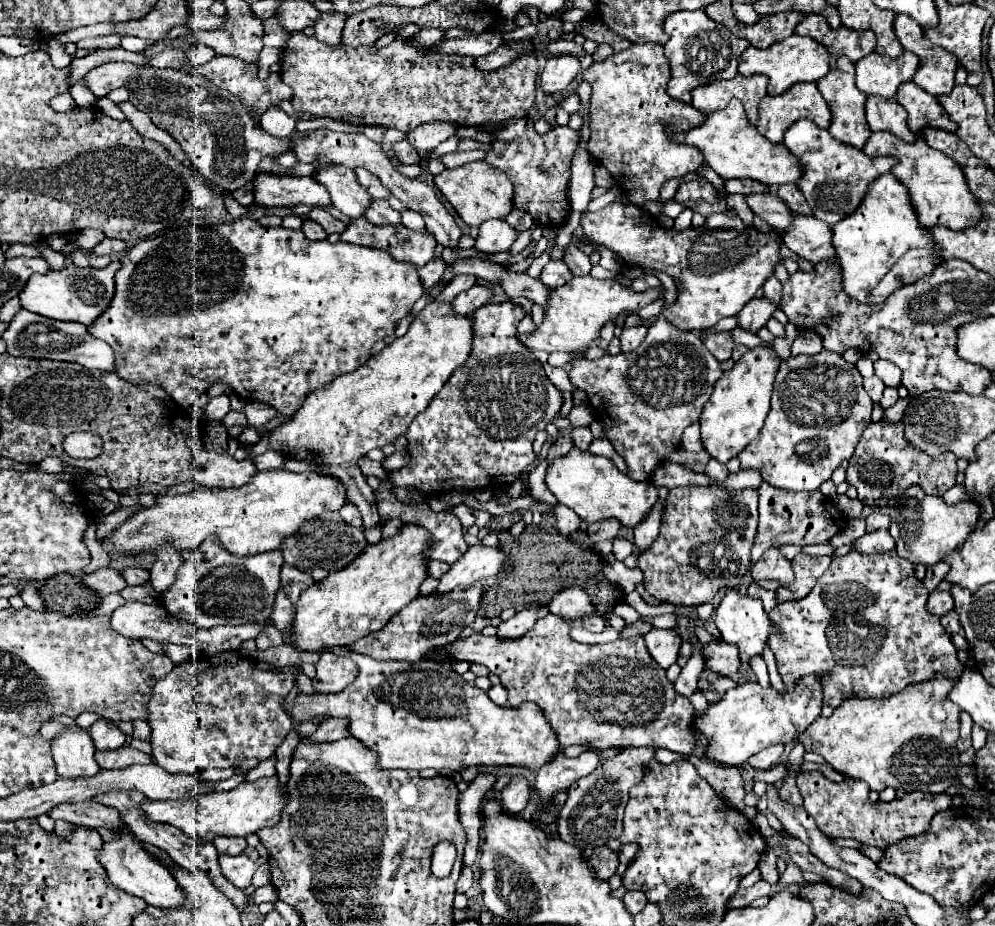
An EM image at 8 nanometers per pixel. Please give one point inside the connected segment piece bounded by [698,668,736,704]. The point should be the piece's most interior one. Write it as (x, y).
(713, 686)

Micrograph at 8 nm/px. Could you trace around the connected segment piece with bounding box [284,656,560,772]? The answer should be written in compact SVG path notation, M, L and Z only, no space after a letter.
M350 656L358 668L360 668L360 674L356 678L354 684L350 684L344 692L338 692L338 694L298 694L294 698L292 704L284 702L284 710L286 714L290 714L292 722L296 724L302 724L302 722L322 722L326 718L346 718L348 720L348 734L354 736L356 740L360 740L366 748L374 750L378 754L378 766L382 770L424 770L424 768L434 768L434 770L454 770L454 772L460 772L462 768L468 768L468 766L504 766L504 764L516 764L516 766L526 766L530 770L540 770L560 748L558 740L556 740L556 732L552 732L552 728L548 728L548 722L544 720L544 714L540 712L540 708L536 708L536 704L532 702L522 702L518 708L510 708L510 706L498 706L494 704L488 694L484 690L480 690L478 686L474 684L468 684L460 674L456 674L448 664L440 664L440 662L434 662L434 660L418 660L416 664L392 664L390 662L378 662L378 660L372 660L368 656Z

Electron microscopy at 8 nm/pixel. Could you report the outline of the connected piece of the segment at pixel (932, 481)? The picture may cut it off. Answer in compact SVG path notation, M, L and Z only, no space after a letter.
M880 420L864 430L848 466L848 484L858 490L858 500L864 506L884 506L912 484L920 484L928 494L942 496L956 484L956 460L958 458L952 452L940 456L924 454L904 438L904 422Z

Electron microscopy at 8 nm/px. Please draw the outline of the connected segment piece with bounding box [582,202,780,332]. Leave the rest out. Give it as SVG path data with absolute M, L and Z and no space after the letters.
M614 202L598 212L586 212L582 218L582 228L588 238L592 238L598 244L608 246L626 264L658 270L658 272L672 276L680 284L680 290L678 290L676 302L664 310L664 318L674 328L688 330L688 332L706 330L726 316L736 316L744 308L744 304L754 298L754 292L764 284L764 280L774 272L774 266L780 262L776 232L762 234L756 228L742 226L740 218L730 218L728 214L712 214L706 218L704 226L700 228L688 228L682 232L674 232L674 230L666 230L650 222L650 214L642 212L642 208L634 204Z

